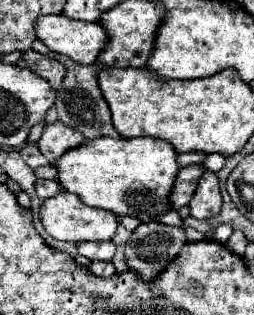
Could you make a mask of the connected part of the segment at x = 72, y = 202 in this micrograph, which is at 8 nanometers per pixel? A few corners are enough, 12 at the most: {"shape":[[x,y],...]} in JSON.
{"shape":[[64,190],[42,202],[40,220],[54,240],[110,240],[112,212]]}

